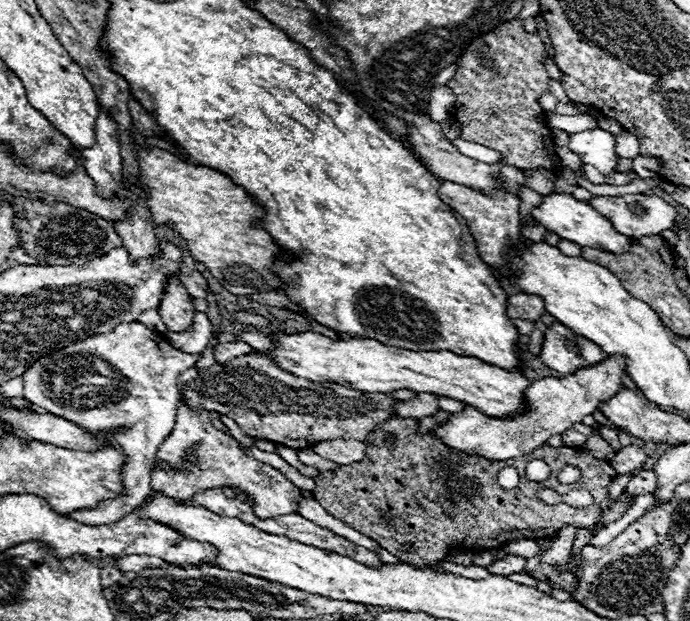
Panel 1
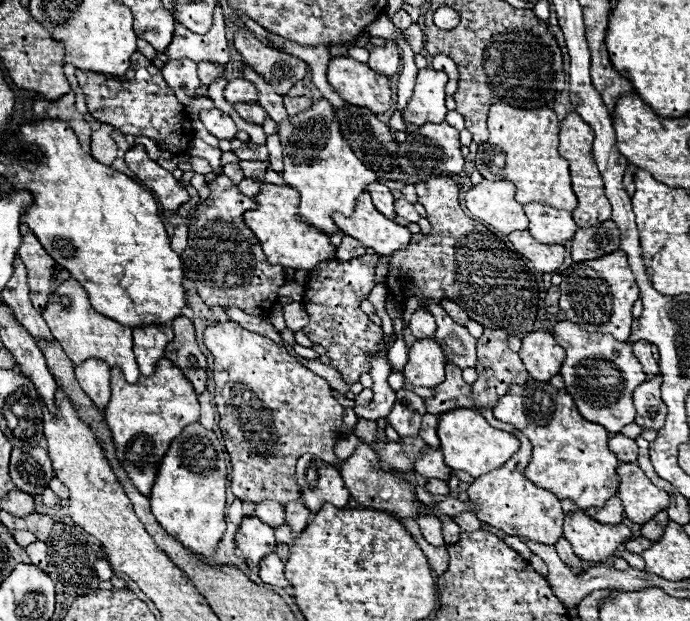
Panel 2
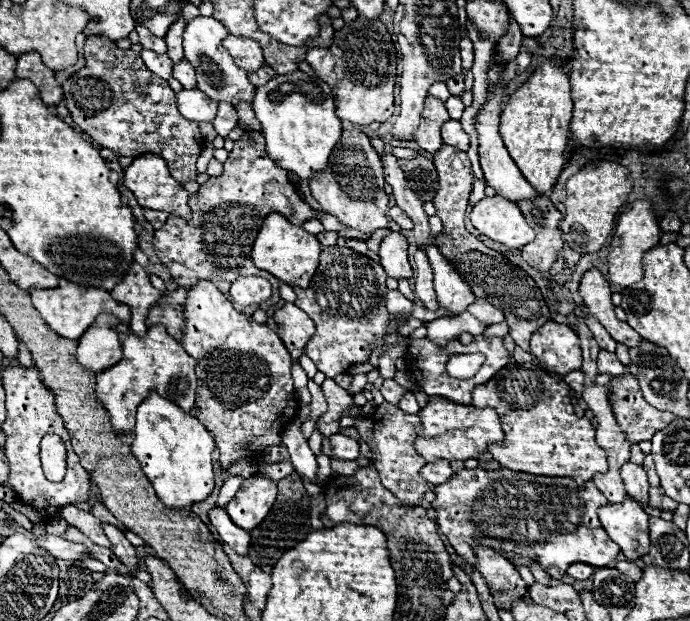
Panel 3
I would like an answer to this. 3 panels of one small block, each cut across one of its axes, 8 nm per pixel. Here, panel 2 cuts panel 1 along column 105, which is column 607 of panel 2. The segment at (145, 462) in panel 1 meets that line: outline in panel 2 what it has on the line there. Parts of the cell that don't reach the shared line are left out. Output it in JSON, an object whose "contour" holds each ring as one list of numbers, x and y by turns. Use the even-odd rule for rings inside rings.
{"contour":[[564,320,554,326,556,342,566,350,566,360,562,364,562,378,566,382,566,392,574,398,578,412,600,424,608,434,618,434,626,424,634,422,632,392,646,380,640,362,634,358,630,342,616,342,610,334,588,334,580,326],[610,498,602,508,590,508,586,514,602,524,620,524,622,520,622,502,620,498]]}

